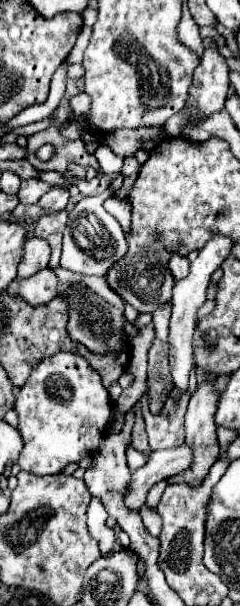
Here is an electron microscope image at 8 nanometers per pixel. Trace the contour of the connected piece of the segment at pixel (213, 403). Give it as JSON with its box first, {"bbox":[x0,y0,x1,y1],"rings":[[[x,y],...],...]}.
{"bbox":[167,377,219,489],"rings":[[[209,377],[207,383],[203,383],[191,395],[189,409],[185,413],[185,443],[193,449],[193,463],[181,475],[169,478],[167,480],[168,484],[185,483],[185,485],[197,489],[205,481],[205,477],[209,473],[209,467],[217,461],[217,457],[219,457],[219,443],[217,443],[217,433],[215,433],[217,427],[215,427],[215,421],[213,421],[213,415],[215,415],[215,409],[217,409],[217,399],[219,399],[219,395],[213,389],[213,377]]]}

